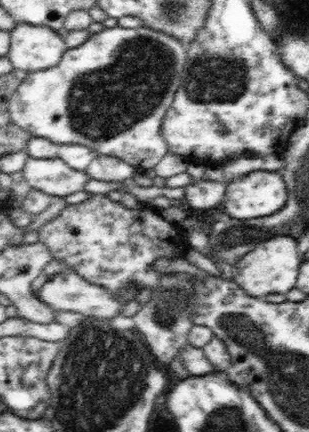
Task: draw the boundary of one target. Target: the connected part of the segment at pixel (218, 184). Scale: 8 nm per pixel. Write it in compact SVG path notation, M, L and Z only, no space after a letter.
M205 177L194 180L191 184L184 186L185 200L191 207L207 210L217 208L222 202L227 183L223 181L212 181Z

